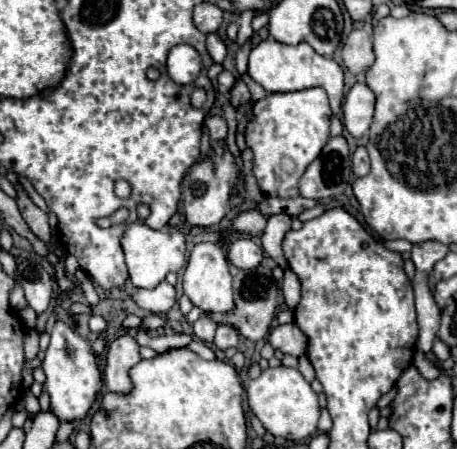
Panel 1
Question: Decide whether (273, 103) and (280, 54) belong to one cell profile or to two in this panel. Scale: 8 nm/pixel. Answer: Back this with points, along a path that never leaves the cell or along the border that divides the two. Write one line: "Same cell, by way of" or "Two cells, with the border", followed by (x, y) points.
Two cells, with the border (268, 93), (293, 92), (315, 87), (323, 88), (328, 95), (333, 116)

